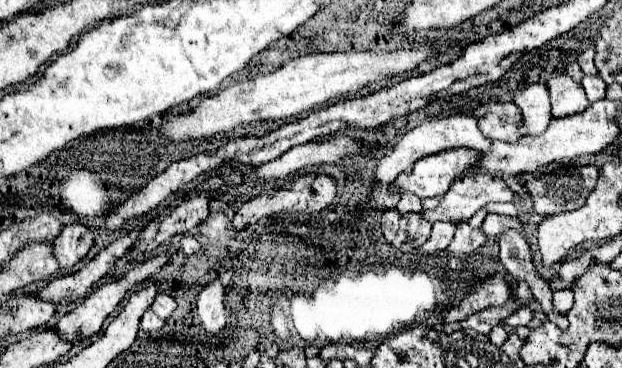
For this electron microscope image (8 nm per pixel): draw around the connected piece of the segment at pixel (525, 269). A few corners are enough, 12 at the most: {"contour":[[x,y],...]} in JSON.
{"contour":[[519,230],[499,238],[501,264],[527,282],[547,318],[561,330],[567,318],[553,310],[549,284],[533,264]]}

